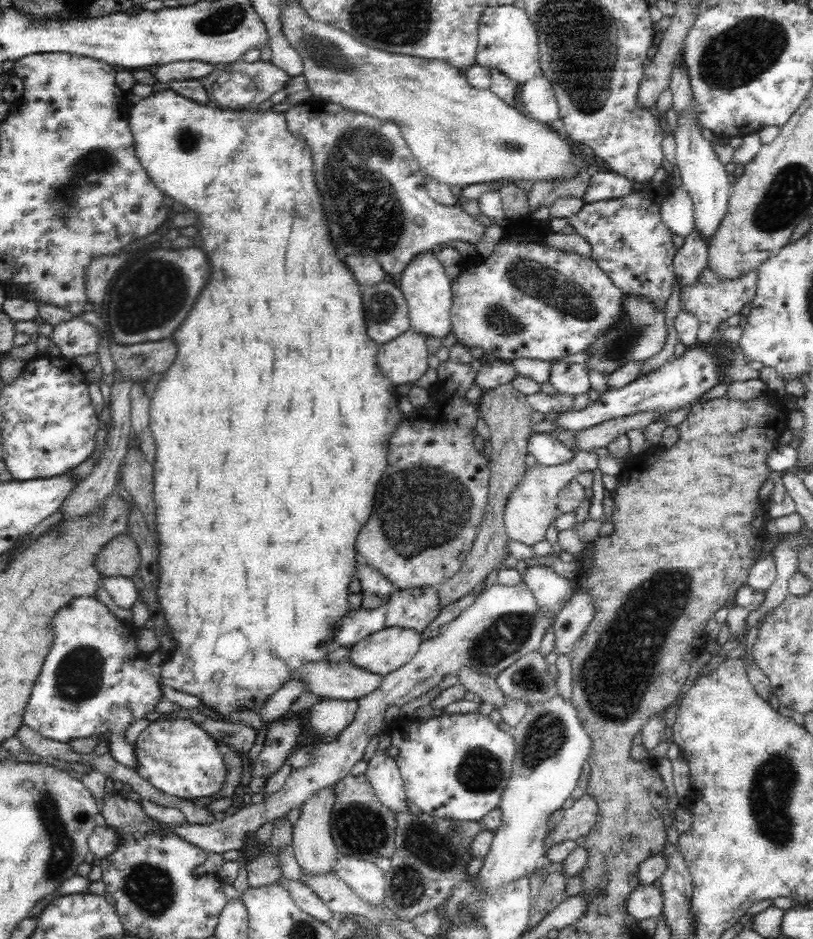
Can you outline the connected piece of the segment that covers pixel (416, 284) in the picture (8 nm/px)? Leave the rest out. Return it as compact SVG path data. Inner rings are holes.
M422 251L413 256L412 262L404 268L398 278L401 290L409 310L410 329L423 335L429 334L441 338L451 333L451 308L453 304L452 284L446 276L437 253Z

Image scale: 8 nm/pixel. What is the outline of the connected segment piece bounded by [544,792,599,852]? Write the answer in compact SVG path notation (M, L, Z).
M586 792L564 809L562 820L550 830L544 842L544 852L564 840L578 841L594 828L598 818L598 801Z

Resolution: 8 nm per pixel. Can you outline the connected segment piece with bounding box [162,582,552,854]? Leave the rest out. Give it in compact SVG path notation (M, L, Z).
M497 582L482 591L475 602L454 620L445 624L442 631L434 638L425 640L415 658L402 668L384 676L382 685L372 693L358 699L358 712L346 730L336 736L334 742L322 744L315 751L315 761L310 768L291 772L284 786L266 797L263 802L250 803L238 808L236 813L221 821L210 824L182 824L182 826L162 826L162 831L172 831L184 837L188 842L200 846L207 853L223 854L227 850L242 846L244 837L253 834L266 822L286 815L294 808L300 808L310 796L324 788L333 788L342 778L351 774L352 767L362 761L366 748L376 735L385 734L387 721L386 710L390 706L404 706L422 694L437 689L440 682L448 676L458 676L463 669L472 669L480 675L495 678L524 654L539 648L543 635L550 627L548 619L542 617L534 597L525 583L516 586L502 586Z

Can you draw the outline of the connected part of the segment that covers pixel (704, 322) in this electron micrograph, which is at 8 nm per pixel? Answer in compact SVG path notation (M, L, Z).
M706 268L696 285L684 288L681 291L680 310L694 313L700 323L692 347L704 346L712 338L714 327L717 327L718 323L740 311L746 302L753 299L756 290L756 278L758 278L756 277L756 271L753 271L747 273L747 276L736 278L734 281L726 281L726 278L720 281L714 273L710 273L710 269Z

